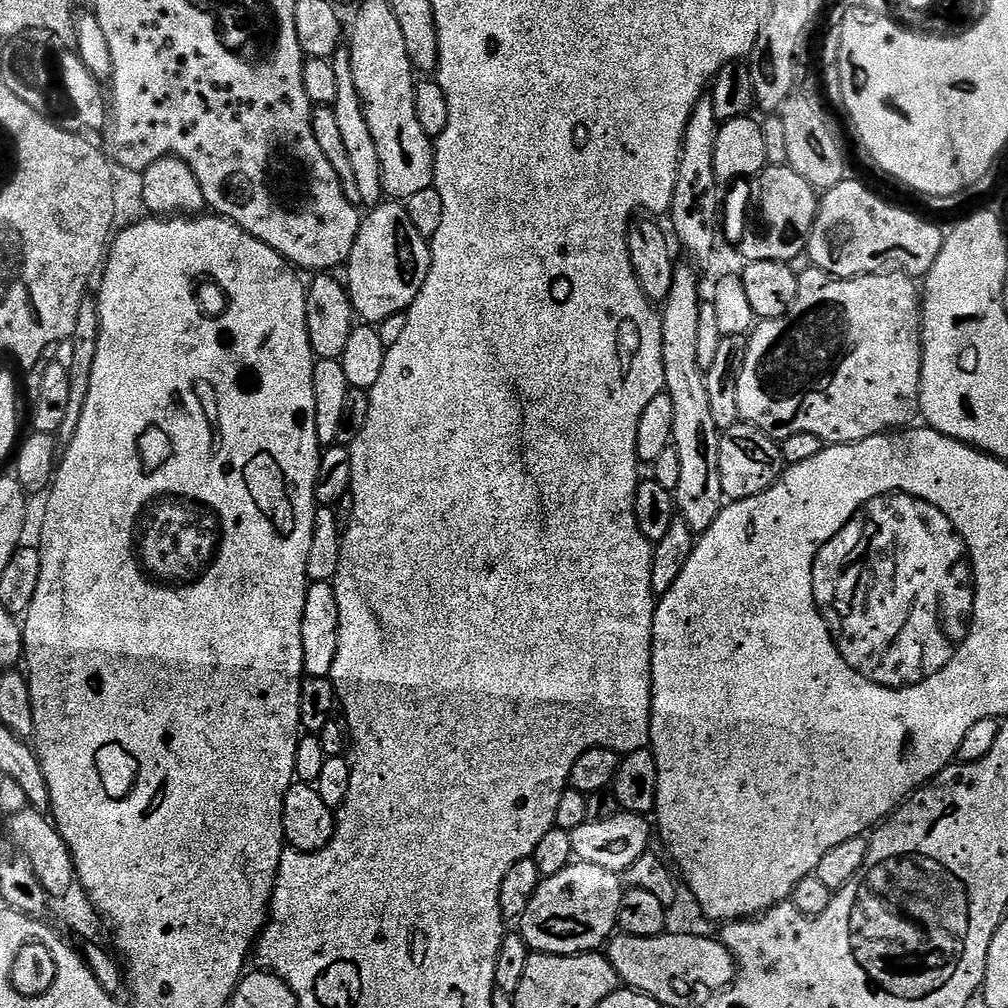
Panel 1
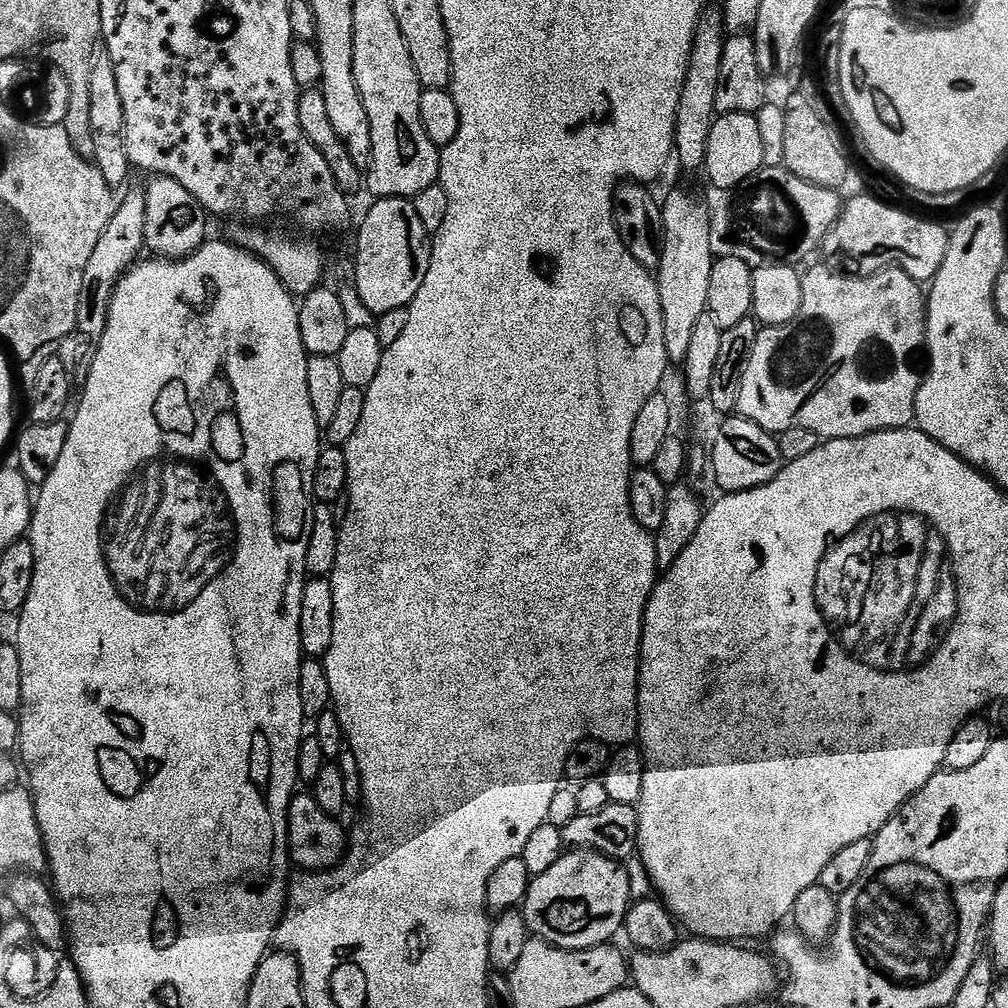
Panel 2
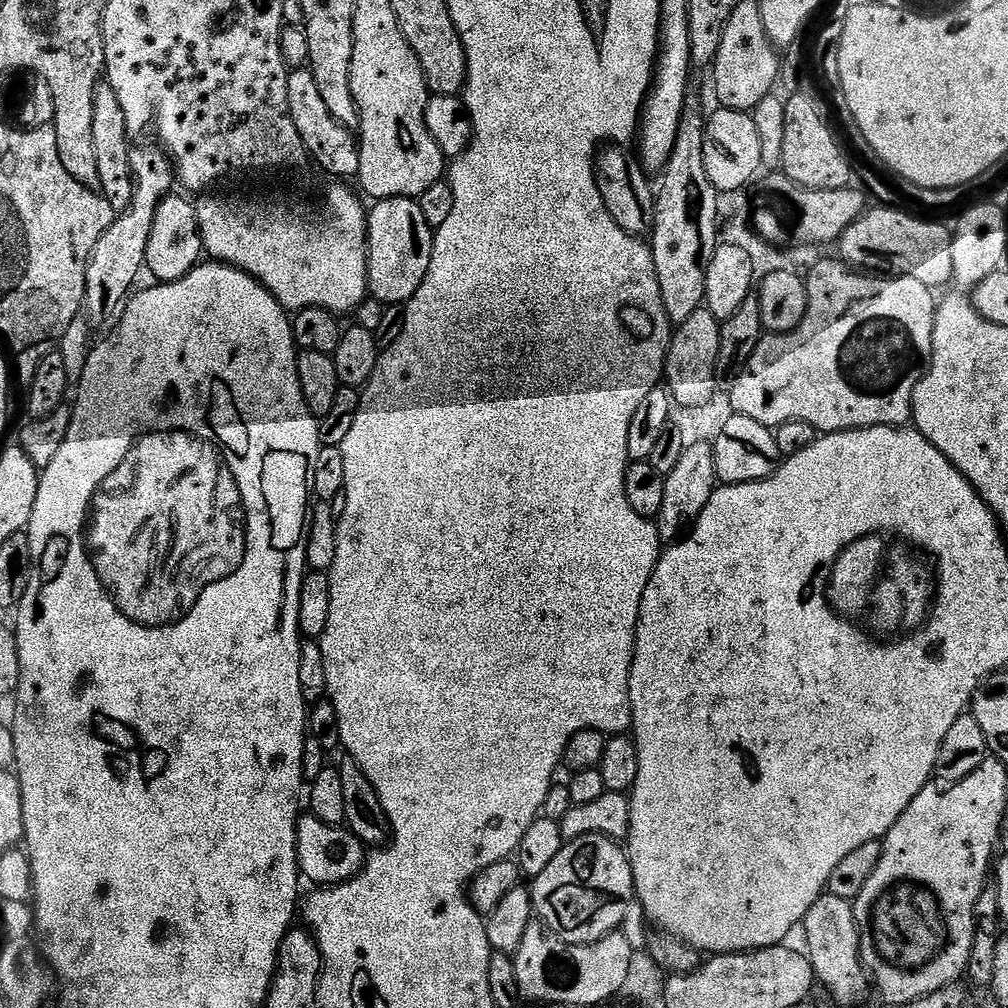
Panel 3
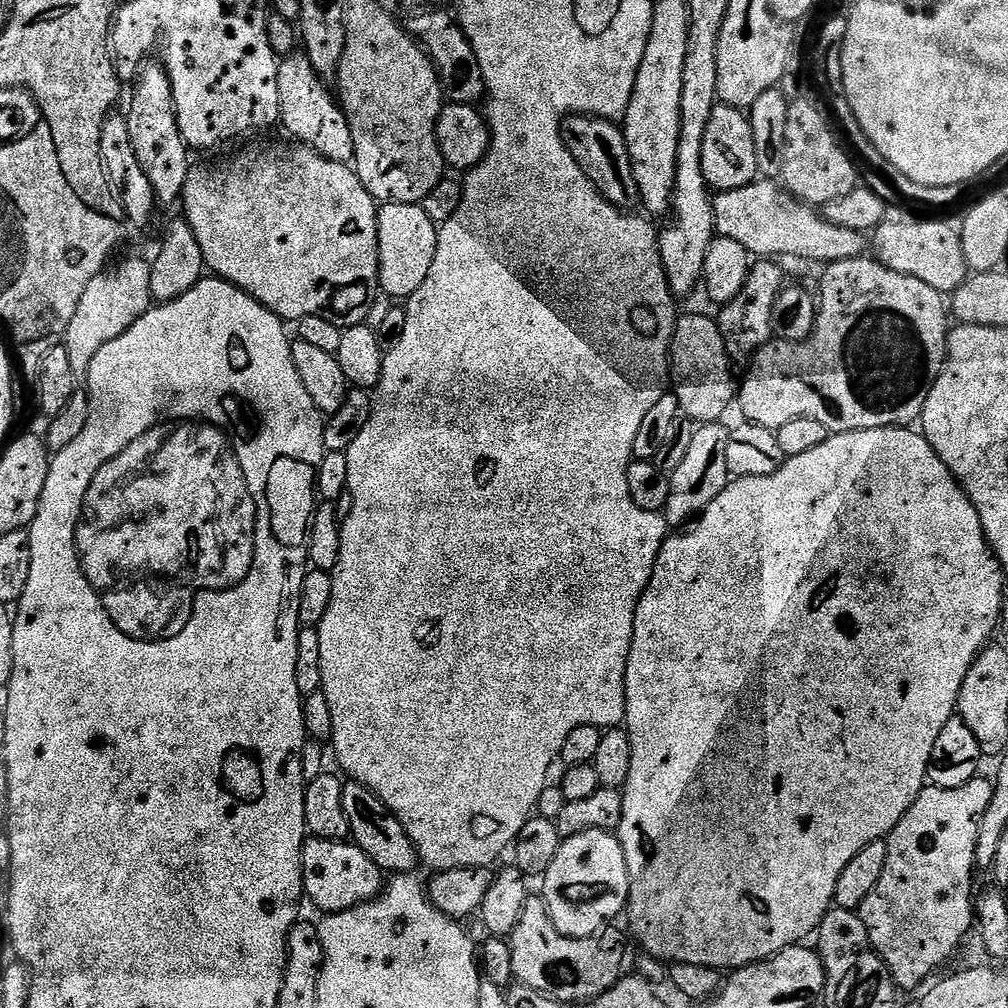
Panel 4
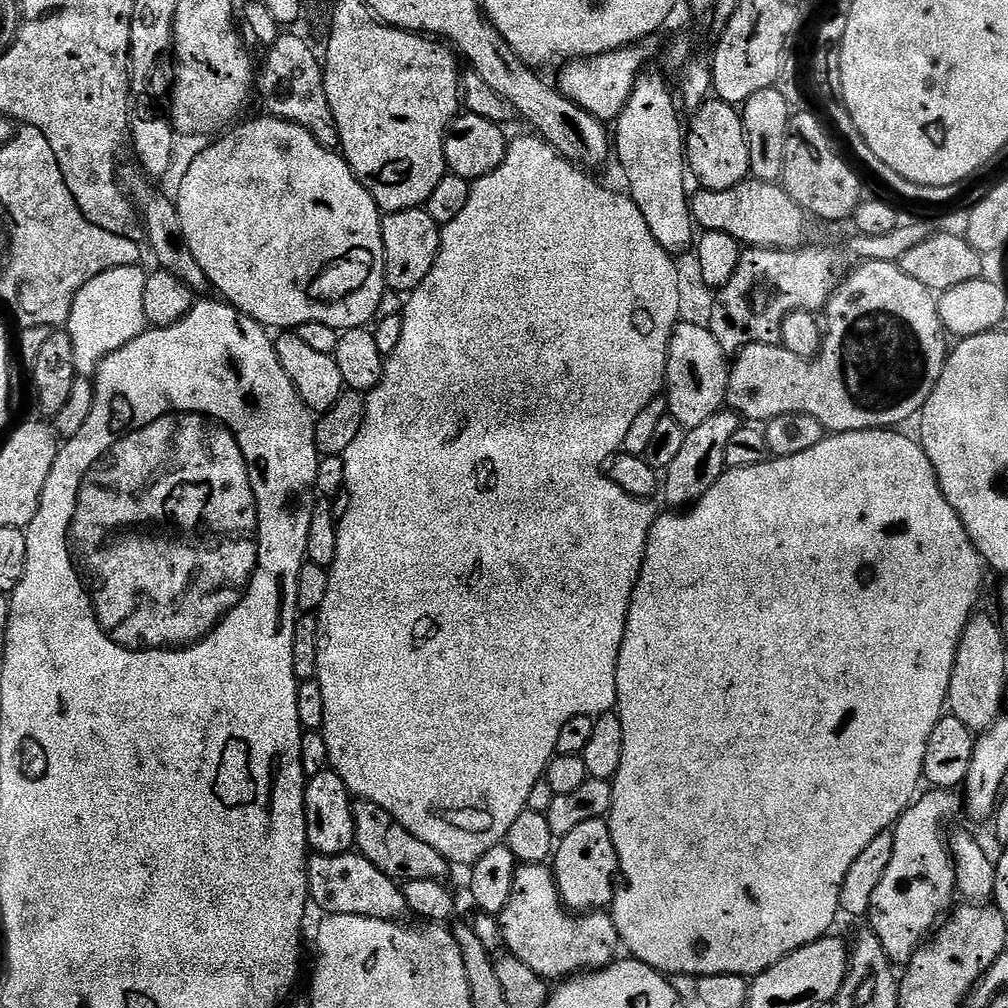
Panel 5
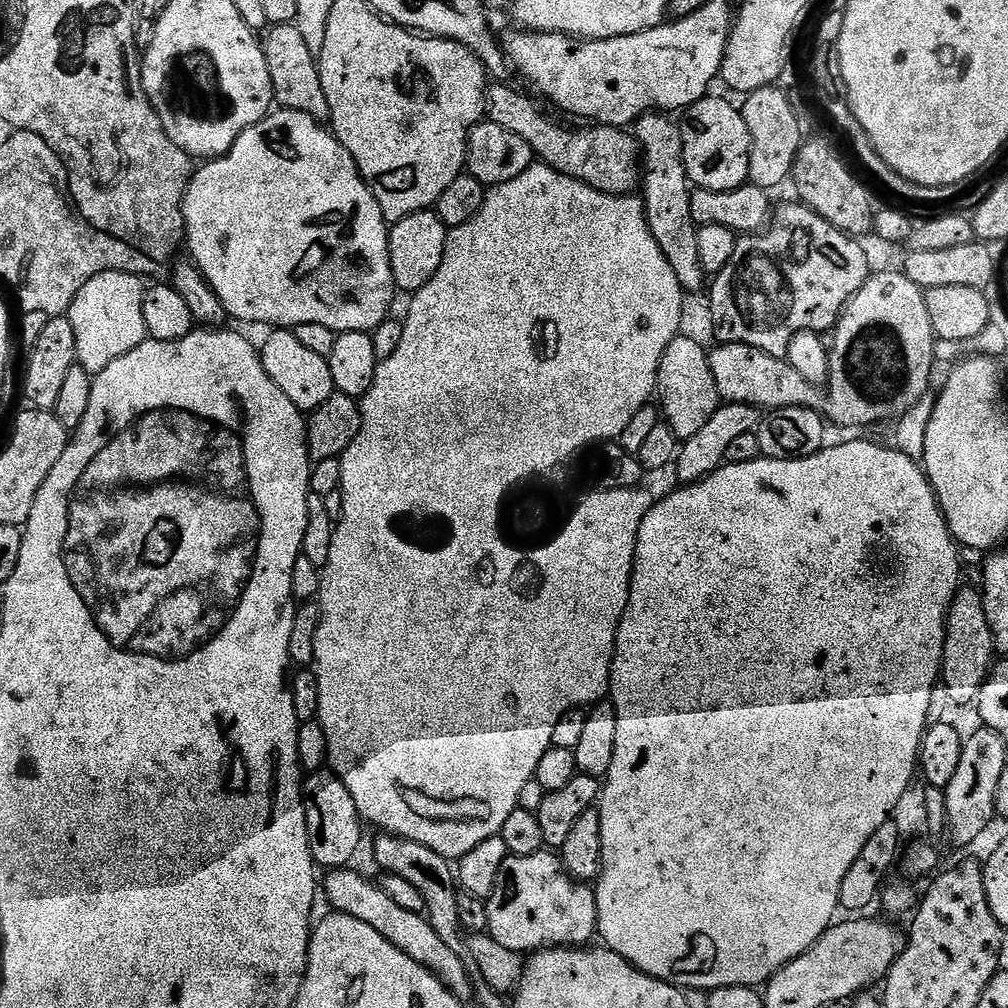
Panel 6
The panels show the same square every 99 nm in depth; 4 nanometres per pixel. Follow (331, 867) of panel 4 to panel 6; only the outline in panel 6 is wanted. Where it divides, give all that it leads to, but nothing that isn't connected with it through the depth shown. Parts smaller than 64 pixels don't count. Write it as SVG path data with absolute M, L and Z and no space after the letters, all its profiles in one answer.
M345 866L327 873L328 876L322 880L322 896L328 899L329 909L346 914L350 918L358 918L358 922L366 922L373 930L378 930L386 942L398 946L406 958L414 958L426 970L433 972L461 1002L471 1001L474 996L474 978L468 974L465 957L454 954L442 938L438 938L434 926L421 913L405 910L398 906L390 894L380 887L375 879L367 880L356 872L351 872L351 867Z

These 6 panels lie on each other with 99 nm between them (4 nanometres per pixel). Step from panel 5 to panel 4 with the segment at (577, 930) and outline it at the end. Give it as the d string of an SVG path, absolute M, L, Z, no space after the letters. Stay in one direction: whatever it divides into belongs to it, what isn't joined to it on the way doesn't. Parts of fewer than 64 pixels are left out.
M536 894L529 895L527 902L524 903L522 914L512 931L510 943L514 954L515 979L526 986L534 986L534 990L542 990L542 994L560 1001L564 1006L580 1003L583 1005L589 1000L595 1000L597 996L615 986L622 979L622 973L625 971L623 970L624 936L616 926L605 927L586 938L563 936L554 926L543 899Z

